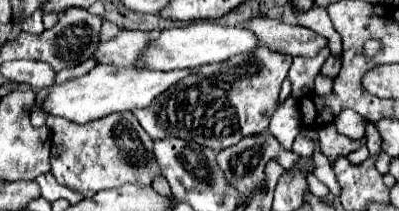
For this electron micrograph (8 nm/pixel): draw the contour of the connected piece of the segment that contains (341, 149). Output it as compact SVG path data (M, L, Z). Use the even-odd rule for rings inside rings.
M326 124L320 128L320 152L330 160L330 164L334 164L340 156L348 156L364 144L364 140L350 140L338 134L334 124Z

